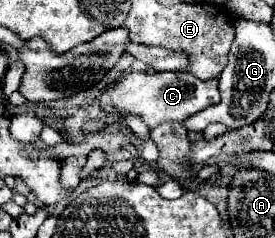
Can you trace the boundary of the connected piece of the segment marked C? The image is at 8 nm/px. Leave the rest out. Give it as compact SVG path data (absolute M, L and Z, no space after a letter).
M131 72L103 92L101 110L121 118L129 114L139 116L147 128L155 128L161 122L183 122L199 110L219 104L217 82L219 80L199 80L189 72Z

